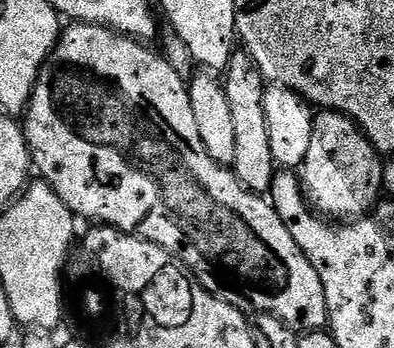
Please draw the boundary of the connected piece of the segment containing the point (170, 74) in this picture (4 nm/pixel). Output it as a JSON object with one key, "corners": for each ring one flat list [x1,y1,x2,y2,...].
{"corners":[[74,21,62,29,57,46,49,55,49,61,45,63,41,75,37,77,29,105,23,115,25,139,29,145,31,162,36,173,37,170,41,173,38,175,49,183,49,187,59,196,59,200,63,200,63,204,67,204,67,208,78,219,90,218,90,223,114,226,117,230,132,232,139,238,146,238,148,242,159,244,164,250,168,250,170,254,180,259,193,277,219,300,238,308,254,306,252,308,254,311,273,314,298,332,326,329,329,325,327,296,323,292,323,280,319,280,319,272,311,268,311,260,307,260,299,244,295,244,295,236,287,232,287,224,283,224,272,201,268,197,254,194,253,191,246,189,232,169,223,168,209,155,203,144,203,136,199,136,199,127,195,124,195,112,191,108,188,85,181,79,179,72,171,68,169,59,164,53,157,51,156,54,149,46,152,45,142,44,138,39,130,38,128,34,120,34,110,26,97,26,94,22]]}

